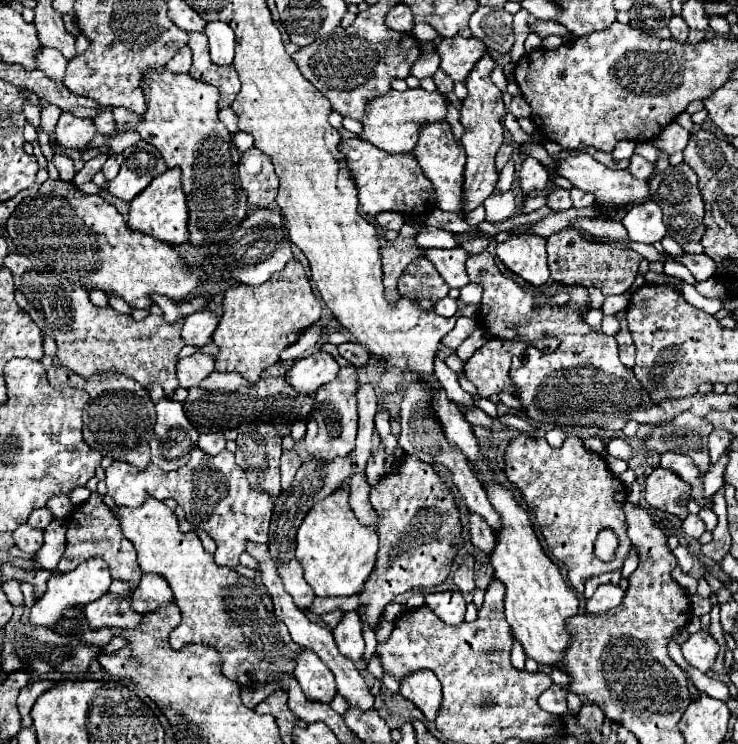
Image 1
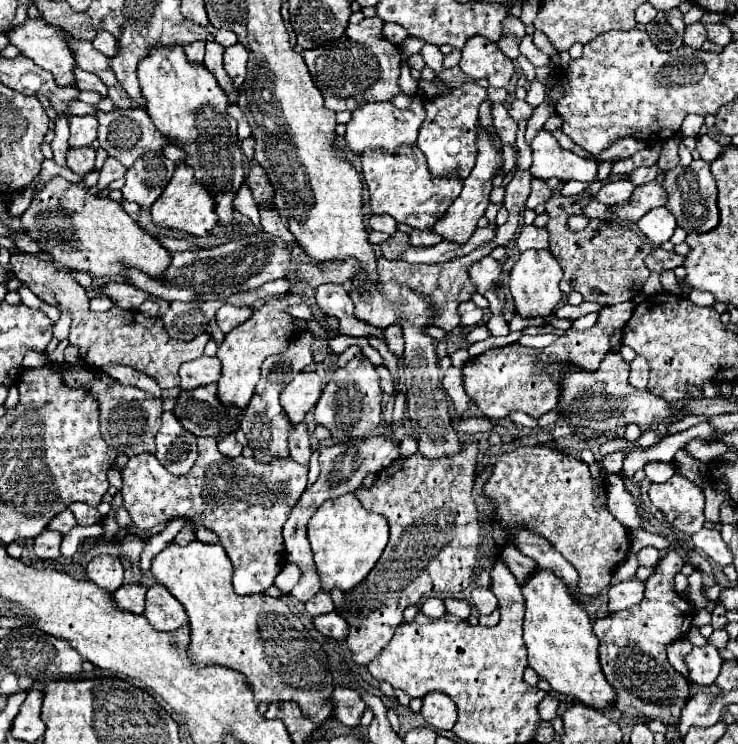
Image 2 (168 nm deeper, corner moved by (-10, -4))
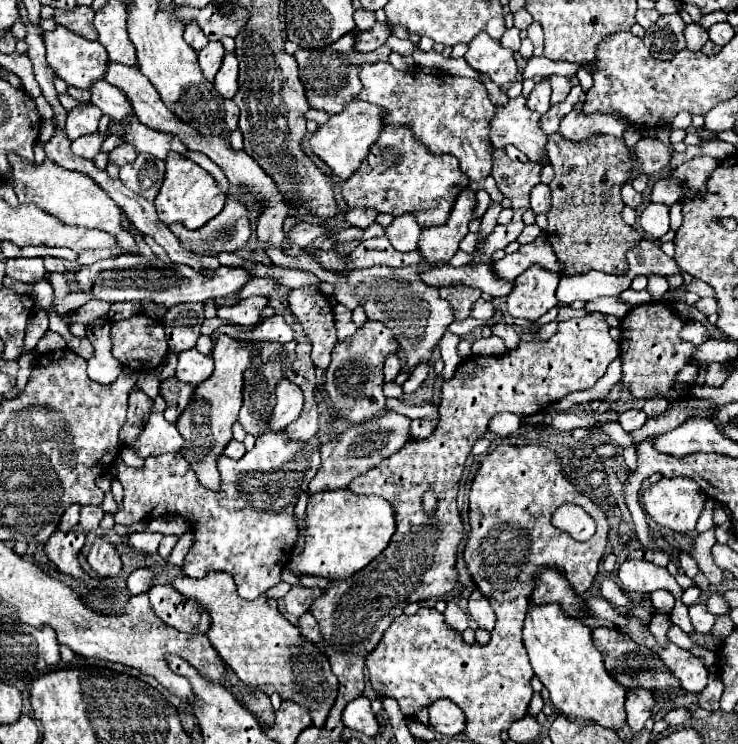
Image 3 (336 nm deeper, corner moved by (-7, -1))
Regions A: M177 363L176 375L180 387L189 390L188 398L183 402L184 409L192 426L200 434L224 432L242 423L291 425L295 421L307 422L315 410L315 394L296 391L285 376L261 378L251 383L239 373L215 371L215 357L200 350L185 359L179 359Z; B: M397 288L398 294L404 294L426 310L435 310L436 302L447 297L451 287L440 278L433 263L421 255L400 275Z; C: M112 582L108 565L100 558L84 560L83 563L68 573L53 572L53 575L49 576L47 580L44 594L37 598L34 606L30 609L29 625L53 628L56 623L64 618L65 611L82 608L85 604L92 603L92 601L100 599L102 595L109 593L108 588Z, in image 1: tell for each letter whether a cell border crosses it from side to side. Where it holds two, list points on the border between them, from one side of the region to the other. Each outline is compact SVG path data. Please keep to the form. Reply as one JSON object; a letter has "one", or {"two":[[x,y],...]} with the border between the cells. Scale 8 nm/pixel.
{"A":{"two":[[215,371],[202,381],[189,390]]},"B":"one","C":"one"}

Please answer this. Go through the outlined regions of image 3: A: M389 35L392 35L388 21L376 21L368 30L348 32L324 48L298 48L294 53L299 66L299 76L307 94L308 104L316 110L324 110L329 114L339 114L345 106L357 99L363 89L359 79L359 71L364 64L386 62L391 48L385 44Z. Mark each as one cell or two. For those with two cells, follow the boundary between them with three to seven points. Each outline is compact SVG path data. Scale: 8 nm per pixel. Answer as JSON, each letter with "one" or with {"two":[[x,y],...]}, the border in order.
{"A":{"two":[[360,31],[354,44],[358,51],[370,51],[384,44]]}}

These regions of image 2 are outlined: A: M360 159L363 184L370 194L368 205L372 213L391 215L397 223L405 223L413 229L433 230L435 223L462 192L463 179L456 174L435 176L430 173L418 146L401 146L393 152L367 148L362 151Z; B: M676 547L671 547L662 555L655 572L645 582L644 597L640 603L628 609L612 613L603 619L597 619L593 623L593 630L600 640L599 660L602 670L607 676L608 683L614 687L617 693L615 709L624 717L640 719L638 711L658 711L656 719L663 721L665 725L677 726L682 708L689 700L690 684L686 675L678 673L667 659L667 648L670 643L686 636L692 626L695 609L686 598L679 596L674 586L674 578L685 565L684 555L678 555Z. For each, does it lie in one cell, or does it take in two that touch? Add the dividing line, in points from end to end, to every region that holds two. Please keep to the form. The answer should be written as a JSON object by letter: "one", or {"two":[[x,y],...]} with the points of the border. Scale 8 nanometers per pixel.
{"A":"one","B":"one"}

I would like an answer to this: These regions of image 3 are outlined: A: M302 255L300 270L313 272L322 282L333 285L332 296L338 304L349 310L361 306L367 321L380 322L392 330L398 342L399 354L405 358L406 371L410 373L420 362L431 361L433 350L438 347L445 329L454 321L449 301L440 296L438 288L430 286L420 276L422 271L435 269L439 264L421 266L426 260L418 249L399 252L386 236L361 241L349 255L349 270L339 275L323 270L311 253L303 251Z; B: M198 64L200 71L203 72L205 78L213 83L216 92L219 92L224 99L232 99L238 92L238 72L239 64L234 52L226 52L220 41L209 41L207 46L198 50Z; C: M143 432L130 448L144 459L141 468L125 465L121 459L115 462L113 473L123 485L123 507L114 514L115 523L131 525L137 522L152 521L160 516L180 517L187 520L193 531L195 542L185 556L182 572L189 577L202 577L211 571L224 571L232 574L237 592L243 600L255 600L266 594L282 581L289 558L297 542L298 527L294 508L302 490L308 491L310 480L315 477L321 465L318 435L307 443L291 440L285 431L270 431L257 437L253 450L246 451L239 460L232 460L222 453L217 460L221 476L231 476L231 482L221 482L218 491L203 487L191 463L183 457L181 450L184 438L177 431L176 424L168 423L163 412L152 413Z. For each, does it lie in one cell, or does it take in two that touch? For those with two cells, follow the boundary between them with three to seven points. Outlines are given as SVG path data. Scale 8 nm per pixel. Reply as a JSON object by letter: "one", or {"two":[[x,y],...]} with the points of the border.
{"A":{"two":[[420,264],[413,263],[403,266],[375,264],[357,266],[349,270]]},"B":{"two":[[225,53],[218,68],[212,82]]},"C":{"two":[[180,453],[149,454],[144,459]]}}

